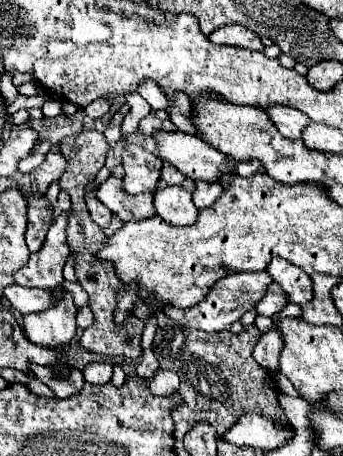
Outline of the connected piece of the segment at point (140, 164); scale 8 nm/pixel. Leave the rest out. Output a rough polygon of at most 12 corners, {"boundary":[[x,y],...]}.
{"boundary":[[124,141],[124,191],[154,191],[162,161]]}

